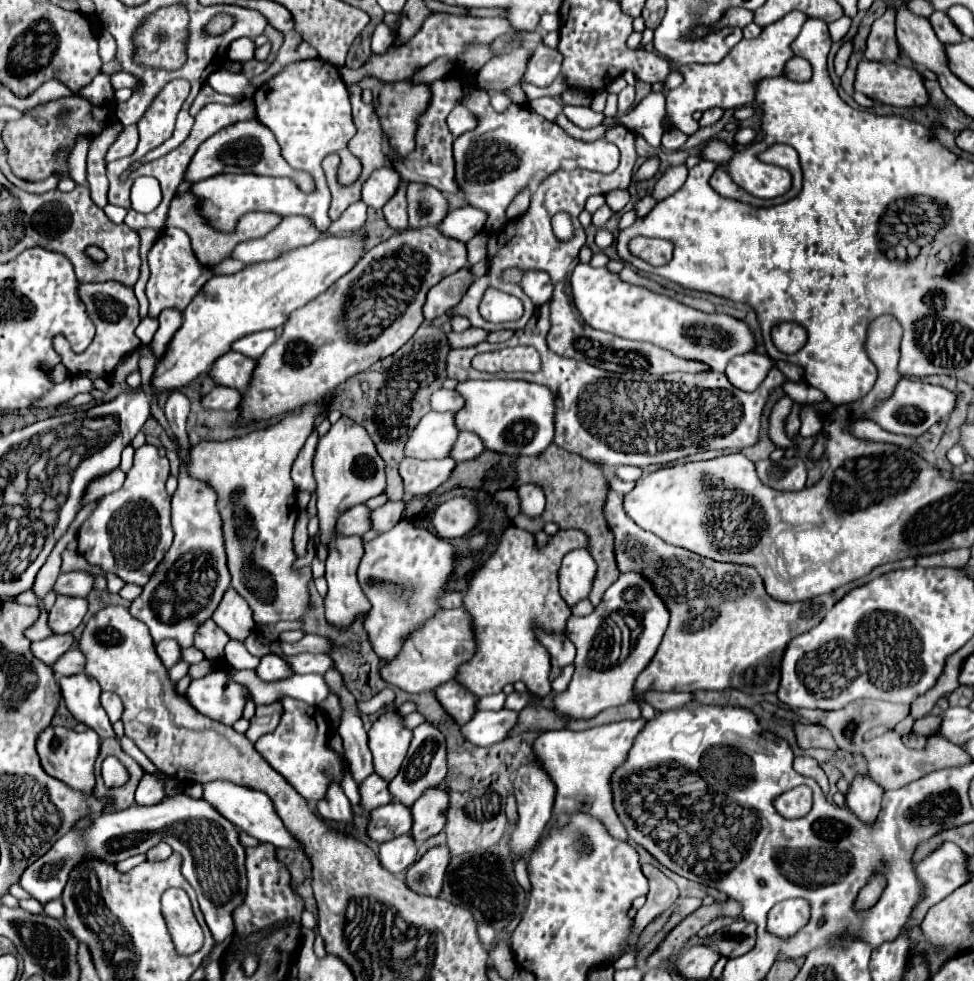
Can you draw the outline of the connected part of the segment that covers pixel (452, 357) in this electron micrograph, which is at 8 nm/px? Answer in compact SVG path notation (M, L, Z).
M543 304L535 310L531 320L527 322L525 328L517 330L515 336L503 344L489 344L481 342L477 346L469 348L459 348L451 350L447 356L447 376L455 378L459 382L471 380L471 378L487 378L487 374L481 374L471 368L471 360L475 354L481 354L483 350L497 350L503 346L515 346L515 344L525 344L533 346L541 354L541 370L535 374L529 372L513 372L505 374L515 380L529 380L537 384L545 384L551 388L551 392L557 398L557 426L555 426L555 444L561 446L567 452L577 452L585 460L593 460L605 466L619 466L619 464L629 464L629 466L665 466L677 460L683 460L687 456L693 456L703 450L743 450L747 446L753 446L759 442L761 436L761 416L763 408L775 388L781 388L789 378L779 370L773 368L765 382L755 390L755 392L743 392L735 388L725 374L721 372L703 372L703 374L685 374L685 372L675 372L675 374L665 374L665 376L655 376L655 374L613 374L605 372L601 368L595 368L587 362L577 362L571 358L561 358L555 352L547 350L547 330L551 324L551 310L549 304Z

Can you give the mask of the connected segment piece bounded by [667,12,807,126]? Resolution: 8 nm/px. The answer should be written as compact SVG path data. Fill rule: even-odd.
M789 12L781 20L769 24L763 28L763 32L753 40L741 40L719 64L681 64L681 72L685 76L685 82L671 90L667 94L667 114L671 120L671 126L675 124L675 118L689 118L693 112L719 106L719 108L737 108L747 106L755 102L757 84L765 78L781 76L785 70L785 64L793 58L791 44L801 32L801 26L805 24L807 16L803 12Z

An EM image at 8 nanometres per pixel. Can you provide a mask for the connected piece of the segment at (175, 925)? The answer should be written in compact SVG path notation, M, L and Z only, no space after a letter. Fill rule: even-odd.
M167 890L161 898L161 914L179 954L189 956L201 949L204 935L193 916L192 905L189 904L185 890Z

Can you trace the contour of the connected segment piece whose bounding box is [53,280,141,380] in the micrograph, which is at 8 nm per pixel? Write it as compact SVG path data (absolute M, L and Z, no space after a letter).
M89 282L89 284L79 284L77 294L81 302L87 308L87 316L91 322L97 326L95 338L89 344L89 348L81 354L73 354L70 344L64 336L55 336L53 338L53 348L61 356L63 366L73 374L73 376L87 376L91 380L95 378L109 378L117 364L121 362L123 356L135 352L139 348L139 338L135 336L135 328L139 324L139 302L133 294L131 286L125 286L121 282Z

